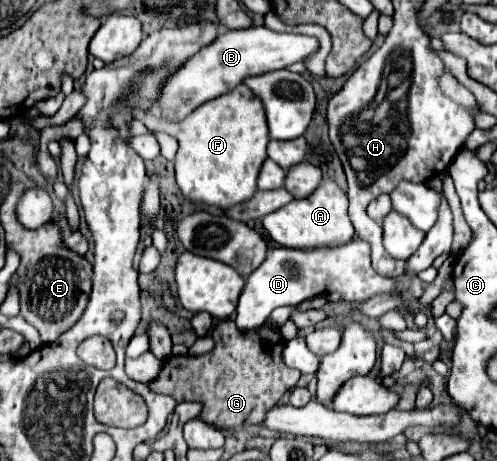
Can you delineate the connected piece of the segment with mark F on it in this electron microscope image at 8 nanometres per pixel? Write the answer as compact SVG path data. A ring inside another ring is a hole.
M240 84L232 92L204 102L180 124L166 124L162 130L180 144L176 154L176 182L188 200L226 210L254 196L270 136L264 106L248 86Z

